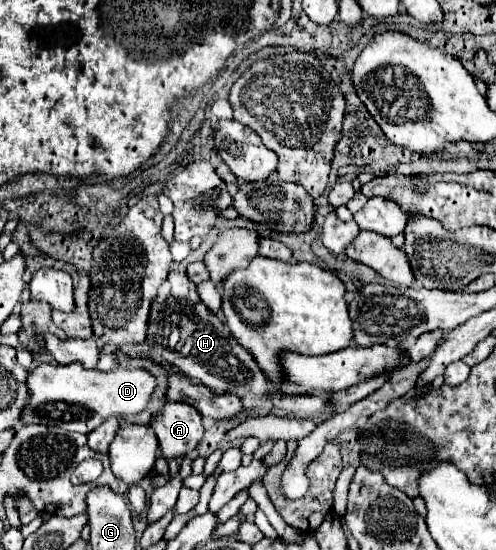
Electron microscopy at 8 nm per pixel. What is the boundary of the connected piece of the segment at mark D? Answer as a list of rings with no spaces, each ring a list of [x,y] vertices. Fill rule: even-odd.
[[[40,363],[28,377],[26,387],[30,391],[30,401],[22,409],[22,423],[58,425],[66,431],[76,431],[88,435],[98,427],[108,415],[136,415],[140,413],[154,391],[154,377],[146,369],[114,369],[108,373],[96,369],[84,369],[80,363]]]

